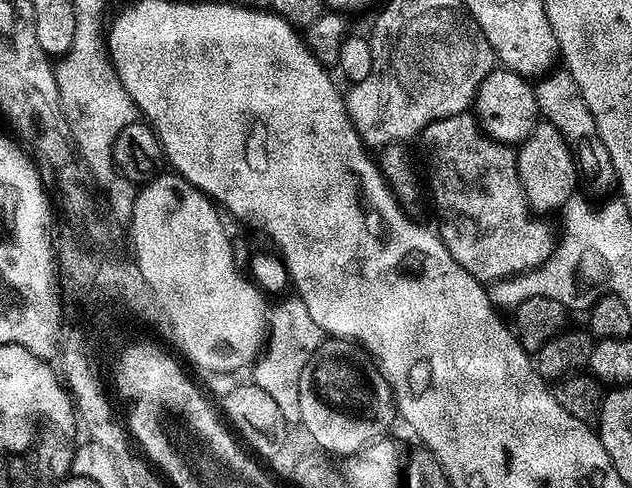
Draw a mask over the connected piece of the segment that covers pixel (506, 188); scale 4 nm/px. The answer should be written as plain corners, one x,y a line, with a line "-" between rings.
460,112
442,120
431,122
419,137
421,152
425,155
425,172
429,175
429,188
433,191
433,208
437,211
435,231
443,246
471,274
482,282
516,278
540,269
553,258
559,240
553,237
548,219
534,213
521,185
520,170
517,168
516,151
500,140
492,140
481,130
476,115

